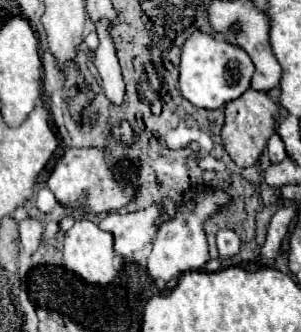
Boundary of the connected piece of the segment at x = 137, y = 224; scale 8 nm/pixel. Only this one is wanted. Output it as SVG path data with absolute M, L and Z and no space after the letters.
M149 206L149 208L141 210L141 212L123 214L123 216L117 214L117 212L113 212L113 214L107 214L103 220L99 220L99 228L103 232L111 232L113 234L113 238L115 238L115 242L113 242L115 254L127 258L131 252L141 250L155 236L155 232L157 232L157 226L155 226L157 218L159 218L159 206Z

